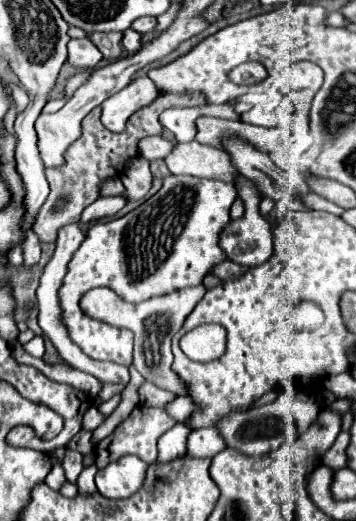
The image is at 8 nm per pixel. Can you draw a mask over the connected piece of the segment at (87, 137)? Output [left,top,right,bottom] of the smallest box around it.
[32,92,206,242]

